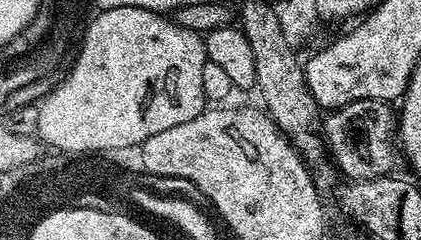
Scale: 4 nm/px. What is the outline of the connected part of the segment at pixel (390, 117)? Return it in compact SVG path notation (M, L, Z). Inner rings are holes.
M355 101L345 105L343 109L333 109L323 118L322 132L326 142L327 152L337 170L344 173L345 178L353 181L372 180L375 177L386 176L393 172L396 160L401 160L402 153L398 148L398 117L387 101Z

